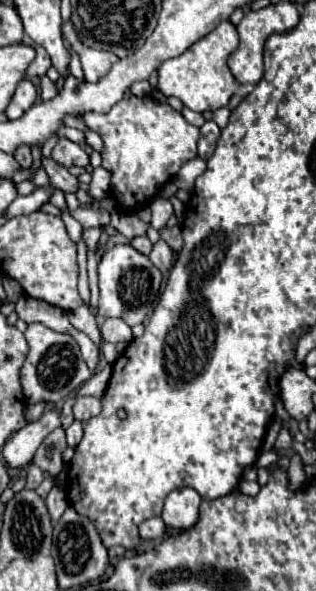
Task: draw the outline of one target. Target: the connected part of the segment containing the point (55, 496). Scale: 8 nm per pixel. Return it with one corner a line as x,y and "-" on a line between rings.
55,486
51,492
49,492
49,496
45,498
45,506
49,508
49,516
51,516
51,522
55,524
59,518
61,518
61,514
63,514
63,510
69,506
69,502
67,502
67,496

